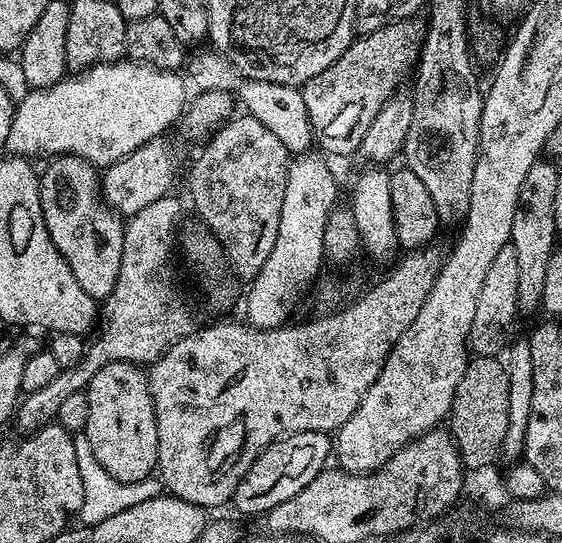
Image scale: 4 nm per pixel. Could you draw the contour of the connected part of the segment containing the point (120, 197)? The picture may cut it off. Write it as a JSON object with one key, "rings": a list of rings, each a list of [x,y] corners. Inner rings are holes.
{"rings":[[[166,136],[155,137],[149,143],[137,147],[125,159],[106,166],[101,173],[103,200],[124,218],[132,217],[137,211],[157,203],[157,199],[172,192],[171,184],[179,173],[179,149]]]}

